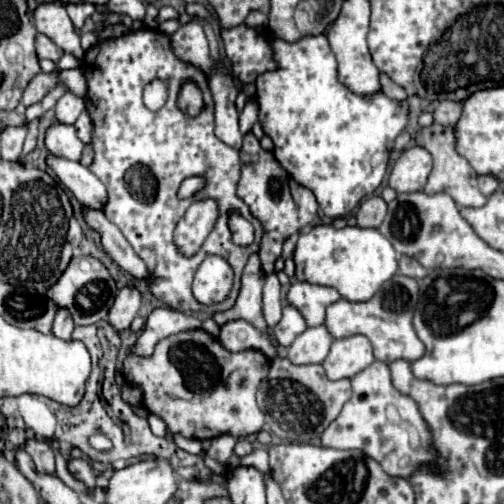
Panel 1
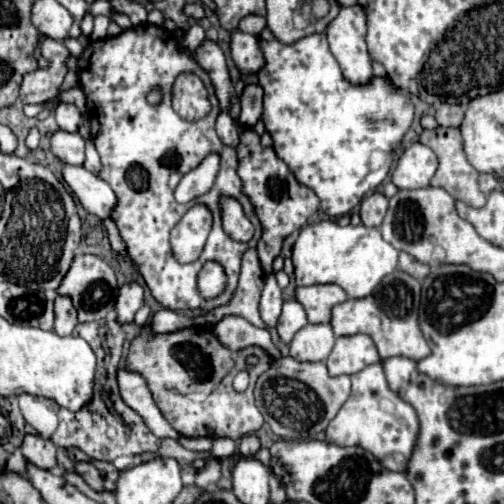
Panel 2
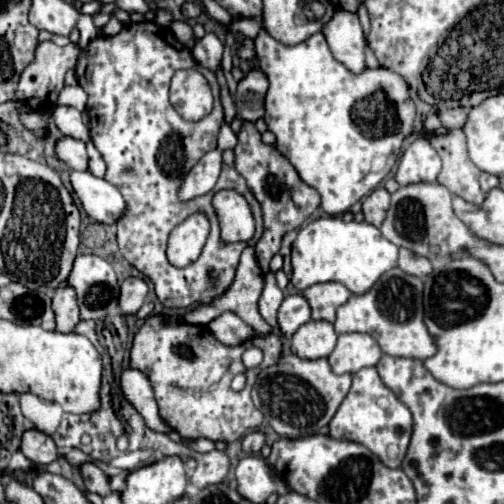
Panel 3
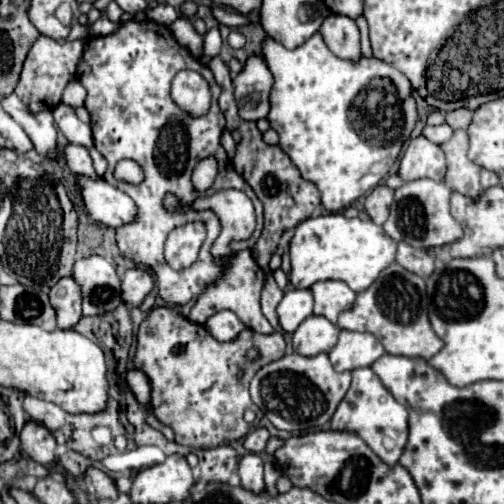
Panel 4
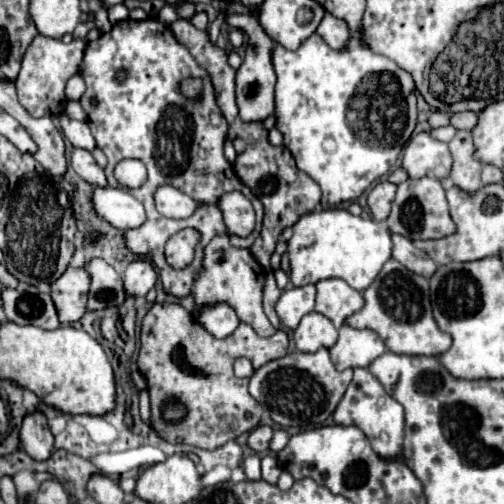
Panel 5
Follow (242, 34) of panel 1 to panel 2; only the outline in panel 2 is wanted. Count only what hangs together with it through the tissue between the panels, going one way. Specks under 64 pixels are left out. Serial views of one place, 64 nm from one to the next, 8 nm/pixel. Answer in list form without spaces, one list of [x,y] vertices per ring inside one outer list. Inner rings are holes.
[[[232,34],[232,58],[240,72],[258,72],[264,66],[264,56],[260,52],[258,38],[252,34]]]

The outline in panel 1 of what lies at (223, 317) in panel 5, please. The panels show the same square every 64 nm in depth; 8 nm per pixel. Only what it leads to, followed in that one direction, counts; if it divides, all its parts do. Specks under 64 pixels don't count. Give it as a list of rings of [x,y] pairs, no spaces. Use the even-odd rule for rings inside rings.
[[[232,320],[224,326],[220,326],[218,340],[230,352],[254,348],[254,350],[264,352],[270,360],[274,360],[278,356],[276,346],[270,342],[268,332],[260,332],[260,330],[252,328],[252,324],[248,324],[246,320]]]

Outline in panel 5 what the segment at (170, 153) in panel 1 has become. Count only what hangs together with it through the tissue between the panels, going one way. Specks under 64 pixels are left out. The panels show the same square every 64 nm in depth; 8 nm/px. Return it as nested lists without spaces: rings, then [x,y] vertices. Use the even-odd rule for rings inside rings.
[[[128,18],[116,22],[110,32],[102,34],[94,42],[88,42],[84,60],[80,64],[80,74],[86,80],[86,92],[82,94],[80,104],[82,110],[86,112],[86,120],[98,142],[98,148],[108,158],[106,178],[110,186],[120,190],[126,188],[118,184],[114,178],[114,168],[120,160],[136,158],[142,160],[148,168],[148,180],[144,186],[136,190],[126,188],[126,192],[130,192],[144,204],[148,214],[148,220],[138,230],[124,232],[126,246],[134,254],[148,258],[156,264],[156,268],[160,270],[164,290],[168,294],[184,298],[192,292],[192,282],[200,270],[204,246],[216,234],[226,234],[226,224],[218,208],[220,196],[236,190],[242,192],[254,206],[258,222],[254,232],[246,238],[230,236],[230,242],[238,248],[250,248],[254,244],[254,240],[260,234],[264,216],[262,202],[238,180],[232,164],[224,158],[224,140],[228,132],[228,122],[220,112],[220,108],[216,106],[212,82],[208,74],[190,56],[190,52],[174,38],[170,26],[156,18],[146,18],[142,22]],[[118,68],[124,68],[128,72],[122,84],[114,80]],[[186,78],[202,78],[204,86],[198,98],[188,98],[180,92],[180,84]],[[92,96],[98,98],[98,106],[90,104]],[[160,184],[172,184],[184,190],[188,196],[192,196],[198,202],[196,212],[186,220],[170,220],[158,214],[152,194]],[[182,228],[194,228],[200,232],[200,260],[194,260],[190,264],[190,270],[174,270],[164,258],[164,246],[168,238],[180,232]]]

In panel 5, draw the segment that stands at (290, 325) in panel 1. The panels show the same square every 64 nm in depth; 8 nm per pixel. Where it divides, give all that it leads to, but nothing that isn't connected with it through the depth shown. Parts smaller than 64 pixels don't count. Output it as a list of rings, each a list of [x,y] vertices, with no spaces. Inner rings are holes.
[[[300,286],[300,288],[288,288],[282,290],[280,300],[276,302],[276,312],[282,320],[282,324],[290,330],[298,326],[302,316],[314,310],[314,298],[316,298],[316,286]]]

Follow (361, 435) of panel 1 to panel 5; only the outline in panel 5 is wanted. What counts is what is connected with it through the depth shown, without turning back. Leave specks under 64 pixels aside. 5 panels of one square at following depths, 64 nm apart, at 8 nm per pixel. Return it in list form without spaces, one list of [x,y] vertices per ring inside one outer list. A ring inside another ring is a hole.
[[[354,368],[354,378],[350,386],[344,392],[342,402],[334,410],[334,422],[336,424],[354,424],[368,434],[368,440],[378,450],[392,450],[400,448],[404,438],[404,410],[402,406],[384,392],[382,384],[366,370],[366,368]]]

